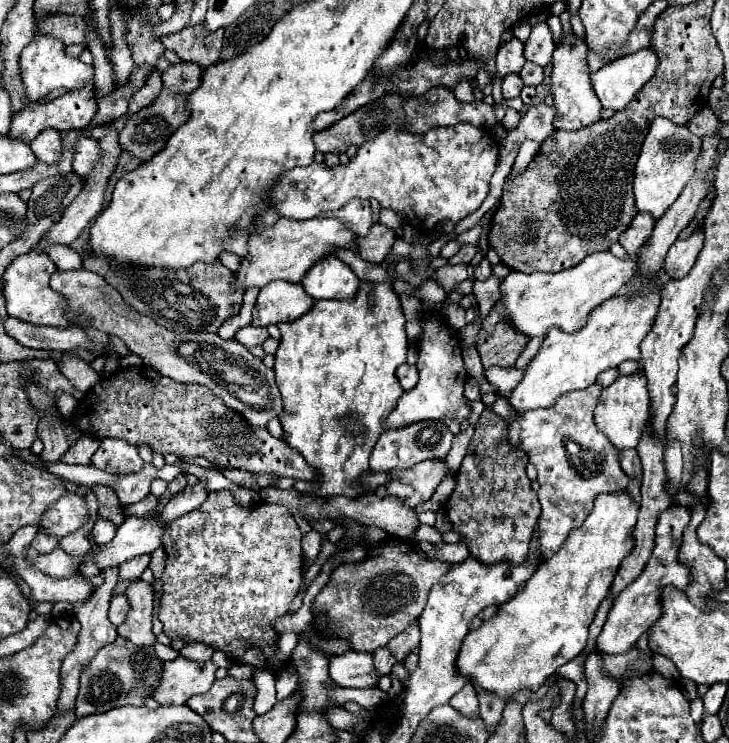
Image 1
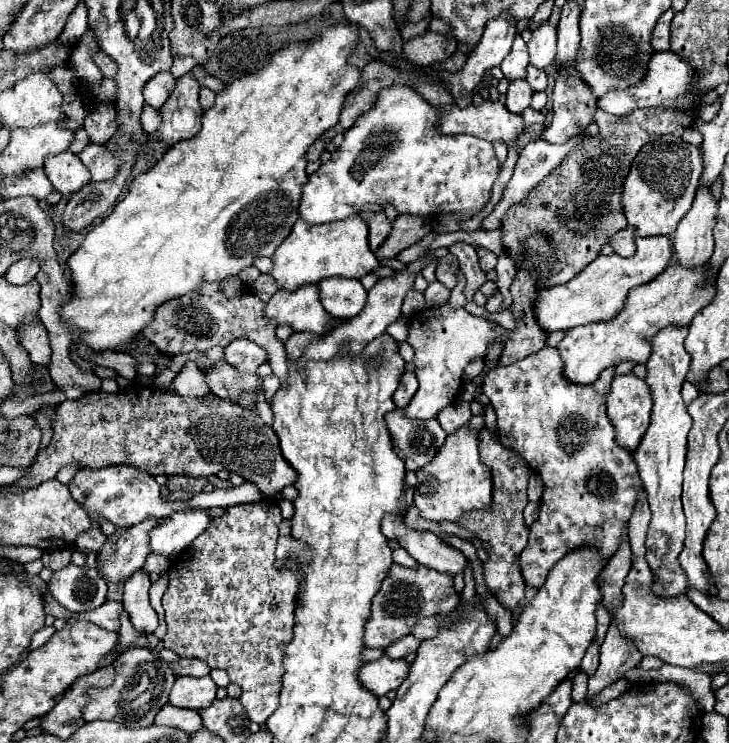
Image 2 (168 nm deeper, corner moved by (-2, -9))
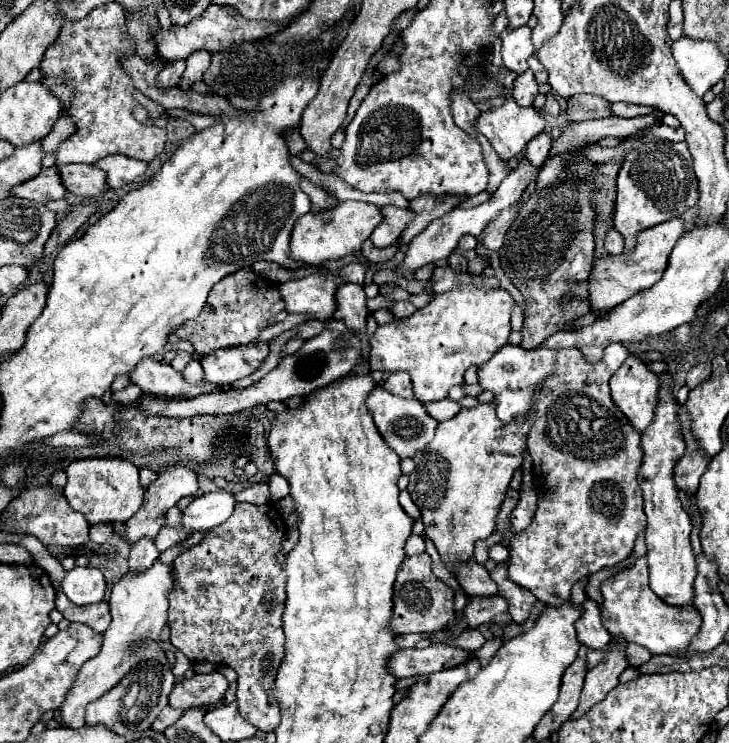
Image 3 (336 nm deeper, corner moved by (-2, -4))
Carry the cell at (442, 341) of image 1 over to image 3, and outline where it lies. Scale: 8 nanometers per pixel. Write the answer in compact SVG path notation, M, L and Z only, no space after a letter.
M483 284L457 286L449 292L431 294L431 302L425 308L415 310L409 318L393 320L393 322L377 328L377 332L371 336L369 366L371 366L371 370L403 370L403 372L407 372L411 376L413 392L419 402L443 400L451 386L463 384L463 374L469 366L481 366L501 346L507 344L507 338L511 334L509 320L511 320L513 308L515 308L515 300L511 298L511 294L507 290L487 288Z

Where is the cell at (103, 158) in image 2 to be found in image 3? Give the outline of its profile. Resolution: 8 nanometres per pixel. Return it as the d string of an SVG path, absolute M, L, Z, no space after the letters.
M113 154L113 156L107 156L103 160L99 160L95 164L97 168L105 170L107 174L107 184L117 190L117 188L123 188L131 182L135 182L137 178L141 178L147 170L147 164L141 162L141 160L135 160L135 158L129 158L129 156L123 156L123 154Z

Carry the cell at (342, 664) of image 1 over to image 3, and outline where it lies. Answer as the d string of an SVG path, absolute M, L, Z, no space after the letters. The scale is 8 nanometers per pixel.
M431 644L429 648L405 648L399 650L391 660L389 660L389 672L395 678L411 678L411 676L421 676L421 674L431 674L431 672L439 672L445 668L455 668L459 664L465 664L467 660L473 658L473 652L465 652L463 648L451 648L449 644Z

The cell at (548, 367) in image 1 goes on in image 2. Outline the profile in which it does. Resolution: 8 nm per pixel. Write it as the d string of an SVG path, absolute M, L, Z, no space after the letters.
M669 265L653 281L633 287L625 299L625 307L607 323L569 329L561 339L559 355L563 359L563 375L573 385L593 385L601 371L623 361L645 363L649 359L651 337L665 325L689 325L699 309L713 299L713 281L705 281L705 267L683 269Z

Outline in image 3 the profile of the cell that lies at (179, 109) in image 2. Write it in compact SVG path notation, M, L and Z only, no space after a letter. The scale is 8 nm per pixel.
M193 52L187 58L187 68L185 68L185 74L183 74L181 82L179 82L179 88L189 90L189 86L193 82L201 80L201 76L209 68L209 64L211 64L211 52Z

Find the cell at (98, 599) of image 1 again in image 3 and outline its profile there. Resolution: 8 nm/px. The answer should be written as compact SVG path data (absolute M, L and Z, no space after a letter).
M167 466L155 482L151 482L151 486L145 490L145 500L143 500L143 506L139 508L139 512L127 520L127 538L129 538L129 544L137 542L139 538L147 536L147 538L155 538L157 532L163 528L163 520L165 520L165 514L171 506L175 506L175 502L179 498L185 498L185 496L195 496L197 494L197 474L189 468L189 466Z

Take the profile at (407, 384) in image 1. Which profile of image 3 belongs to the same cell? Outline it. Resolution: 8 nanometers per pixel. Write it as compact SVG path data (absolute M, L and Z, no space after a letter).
M393 372L385 378L383 382L385 390L395 394L395 396L401 396L401 398L413 398L413 386L411 386L411 378L407 372Z

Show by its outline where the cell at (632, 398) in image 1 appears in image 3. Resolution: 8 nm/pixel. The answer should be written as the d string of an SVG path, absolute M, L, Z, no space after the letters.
M629 356L611 376L611 396L635 430L643 432L655 416L659 376L637 356Z

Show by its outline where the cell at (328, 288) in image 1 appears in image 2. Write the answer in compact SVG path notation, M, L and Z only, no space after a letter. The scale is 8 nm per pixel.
M329 277L319 285L319 299L325 311L337 319L351 319L359 315L367 301L367 291L359 279Z

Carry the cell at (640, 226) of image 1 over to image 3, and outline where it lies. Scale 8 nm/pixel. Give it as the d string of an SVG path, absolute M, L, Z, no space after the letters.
M613 228L607 232L607 238L605 238L605 252L611 254L611 256L623 254L623 236L621 236L617 230L613 230Z

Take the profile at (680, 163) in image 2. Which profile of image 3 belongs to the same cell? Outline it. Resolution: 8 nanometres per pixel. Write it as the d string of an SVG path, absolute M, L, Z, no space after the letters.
M645 142L635 152L629 152L617 174L617 200L613 228L625 240L625 252L635 246L635 236L655 224L683 216L697 204L697 178L693 158L685 142Z

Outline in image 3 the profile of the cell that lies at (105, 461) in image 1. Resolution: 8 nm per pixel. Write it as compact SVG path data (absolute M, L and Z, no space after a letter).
M121 458L73 460L65 468L65 474L67 474L67 486L63 494L71 504L71 508L81 512L91 526L99 522L125 522L143 504L145 490L139 484L139 468L129 460Z

